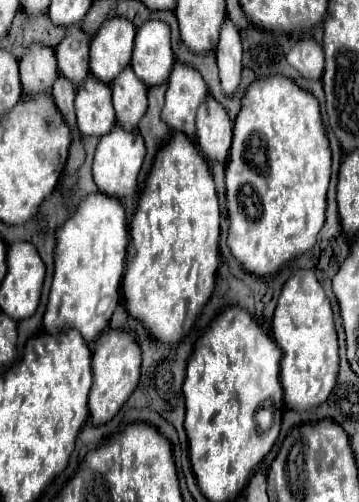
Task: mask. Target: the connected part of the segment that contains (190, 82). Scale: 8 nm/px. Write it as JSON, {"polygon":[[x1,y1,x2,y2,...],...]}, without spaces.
{"polygon":[[175,63,167,79,163,119,173,131,181,131,187,137,195,137,195,111,207,97,207,87,199,71,191,65]]}

